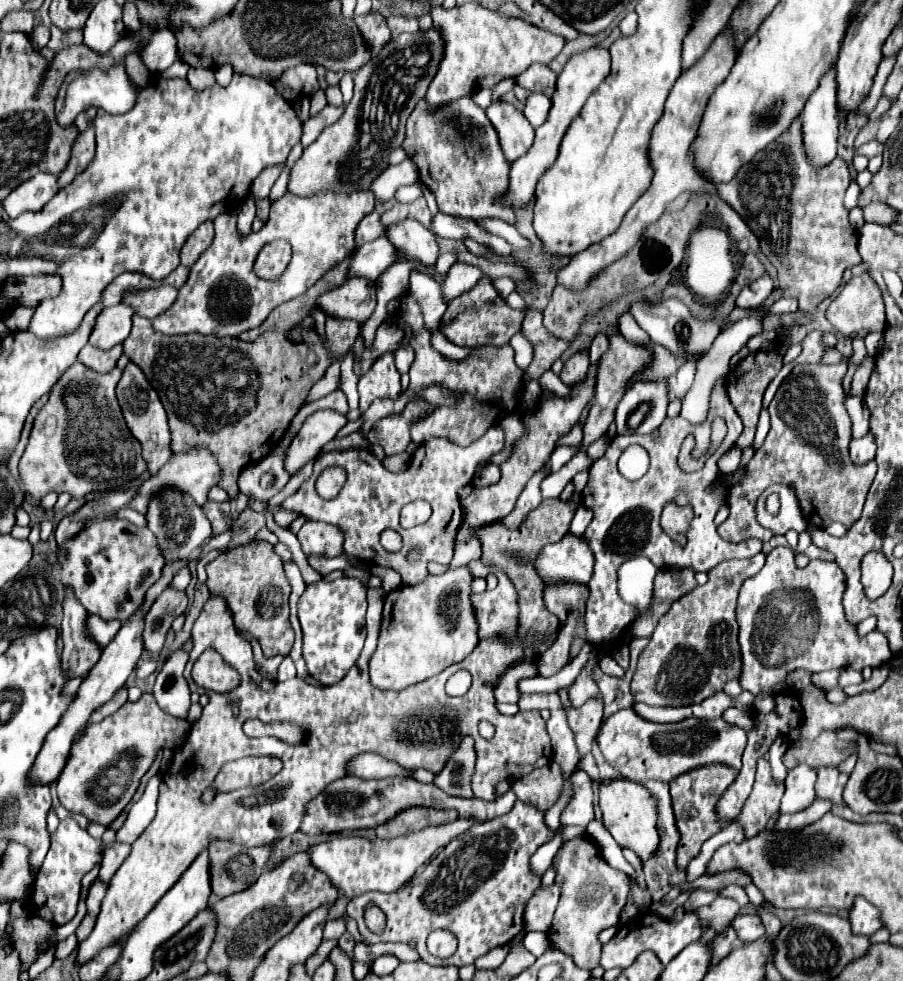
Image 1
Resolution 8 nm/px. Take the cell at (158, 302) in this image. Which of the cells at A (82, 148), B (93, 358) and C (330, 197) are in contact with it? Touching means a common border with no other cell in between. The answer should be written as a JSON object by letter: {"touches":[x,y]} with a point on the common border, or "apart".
{"A":"apart","B":"apart","C":{"touches":[169,307]}}

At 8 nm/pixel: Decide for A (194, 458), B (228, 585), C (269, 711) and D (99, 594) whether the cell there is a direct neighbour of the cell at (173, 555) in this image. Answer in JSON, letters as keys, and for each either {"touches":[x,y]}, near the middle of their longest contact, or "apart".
{"A":{"touches":[178,489]},"B":"apart","C":"apart","D":{"touches":[156,544]}}

